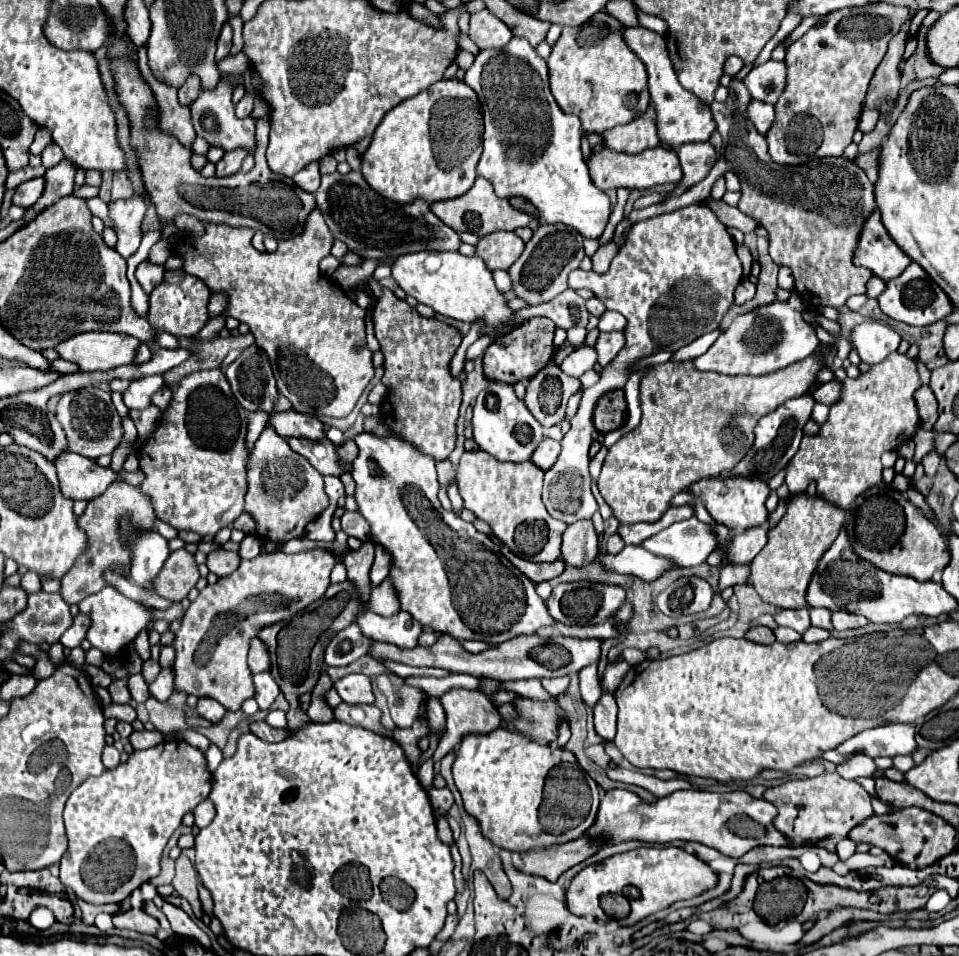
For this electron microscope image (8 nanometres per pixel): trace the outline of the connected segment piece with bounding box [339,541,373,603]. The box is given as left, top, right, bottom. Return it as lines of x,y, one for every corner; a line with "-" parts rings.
365,541
363,547
359,551
347,551
339,557
339,561
347,567
347,575
349,579
357,585
357,589
361,591
363,603
367,603
369,599
369,569
373,565
373,543

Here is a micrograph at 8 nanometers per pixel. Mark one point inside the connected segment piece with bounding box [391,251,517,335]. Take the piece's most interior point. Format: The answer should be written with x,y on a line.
461,287

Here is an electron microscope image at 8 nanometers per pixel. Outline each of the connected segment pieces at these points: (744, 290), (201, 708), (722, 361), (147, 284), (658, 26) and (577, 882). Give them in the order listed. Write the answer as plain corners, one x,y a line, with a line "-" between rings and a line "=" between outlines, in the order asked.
747,278
743,279
735,289
734,303
742,305
751,300
756,293
756,285
750,282
=
199,699
197,701
197,713
201,717
217,723
217,721
221,721
221,717
223,717
225,711
223,711
223,705
221,703
215,703
213,699
=
791,291
791,297
787,301
773,301
749,313
743,313
735,317
729,329
721,333
709,351
701,357
695,357
693,363
701,371
715,371
723,375
767,375
791,363
803,361
819,347
815,329
803,319
805,311
807,307
799,295
=
151,261
139,263
137,265
137,271
135,271
135,277
137,277
139,285
143,287
143,291
147,295
163,281
163,275
165,275
165,267
163,265
155,265
=
639,11
639,23
641,23
641,27
651,29
651,31
655,31
655,33
659,33
659,35
665,35
665,33
667,33
667,25
665,25
665,21
659,19
659,17
645,15
645,13
=
641,847
629,853
607,857
599,865
589,865
581,869
569,883
565,893
565,903
573,915
597,917
603,919
599,907
599,895
619,893
629,899
631,913
625,917
623,925
635,925
637,921
653,915
679,899
691,899
705,889
715,887
717,875
695,855
679,847

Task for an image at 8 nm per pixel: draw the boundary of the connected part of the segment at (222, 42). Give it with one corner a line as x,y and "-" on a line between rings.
225,23
221,33
219,33
219,39
217,39
217,61
221,61
223,57
229,55
229,51
231,51
231,37
233,37
231,25

